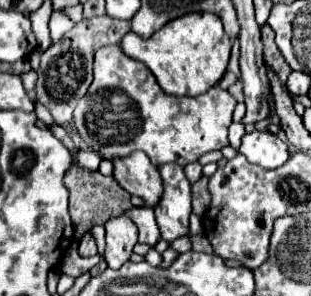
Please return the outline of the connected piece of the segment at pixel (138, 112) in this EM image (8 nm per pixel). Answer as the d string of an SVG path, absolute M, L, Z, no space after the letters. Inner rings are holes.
M108 45L96 51L94 57L94 81L88 89L88 93L78 101L74 109L74 127L78 135L86 141L86 145L100 153L102 159L122 159L128 157L134 151L144 151L150 157L152 165L164 165L164 163L180 163L182 167L188 163L198 161L204 153L224 149L228 145L228 127L232 119L232 111L236 107L236 99L214 85L210 91L197 97L172 97L166 95L158 81L154 79L152 71L136 59L130 59L122 53L118 45Z

